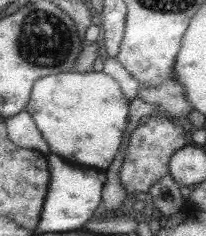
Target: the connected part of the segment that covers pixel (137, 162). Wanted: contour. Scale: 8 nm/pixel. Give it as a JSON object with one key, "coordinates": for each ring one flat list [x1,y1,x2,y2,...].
{"coordinates":[[153,113,131,131,129,144,126,146,123,162,118,170,118,179,126,194,148,192,151,185,161,177,169,175,169,157,186,146,182,127,172,120,173,118,168,115]]}

